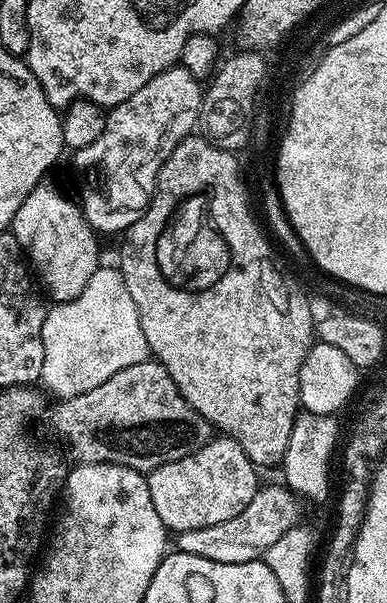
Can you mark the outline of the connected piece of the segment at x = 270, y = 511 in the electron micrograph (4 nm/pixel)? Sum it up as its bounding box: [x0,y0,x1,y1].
[173,486,300,564]

